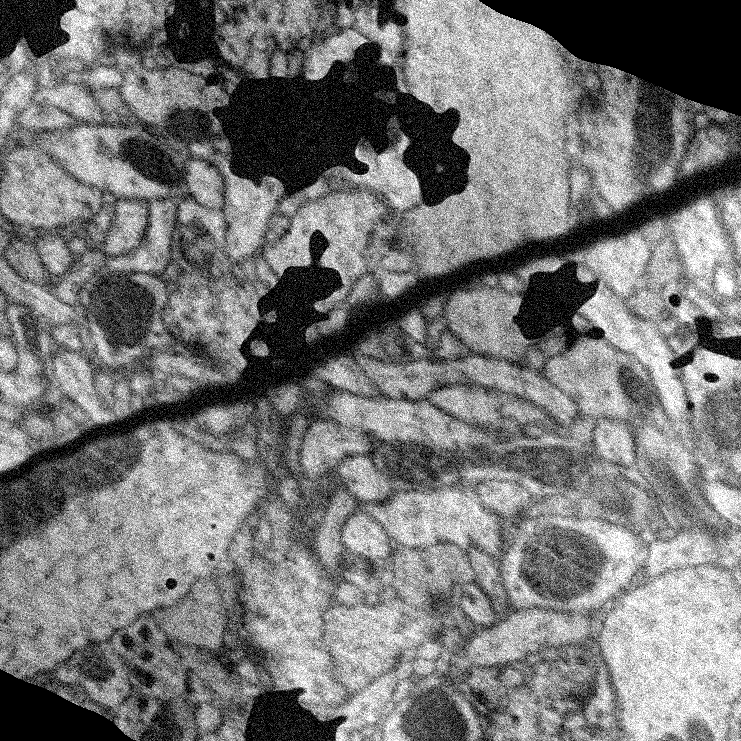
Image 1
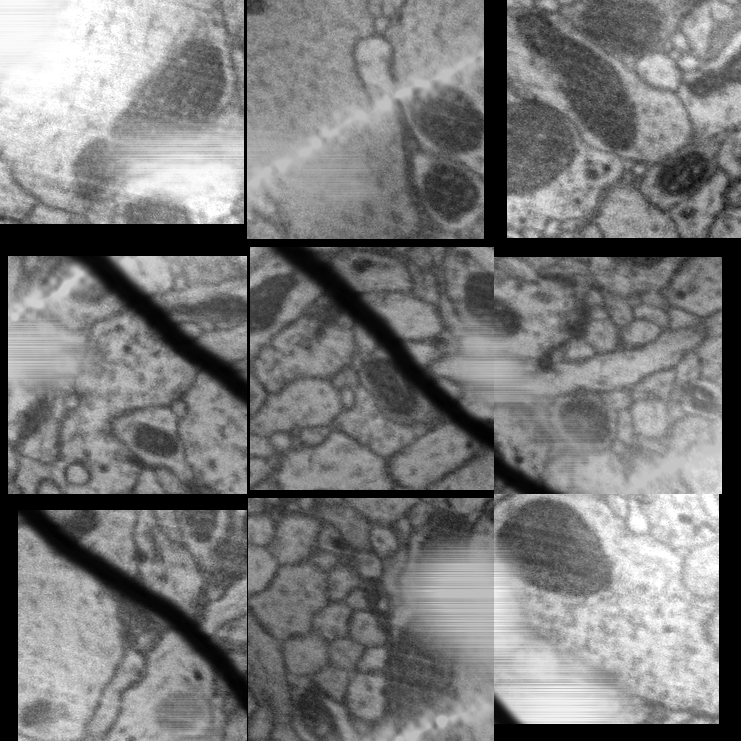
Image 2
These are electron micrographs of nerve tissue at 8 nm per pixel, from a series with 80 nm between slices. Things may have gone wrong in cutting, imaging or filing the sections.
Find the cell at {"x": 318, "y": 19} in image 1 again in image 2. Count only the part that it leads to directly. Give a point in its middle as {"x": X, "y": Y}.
{"x": 122, "y": 370}

